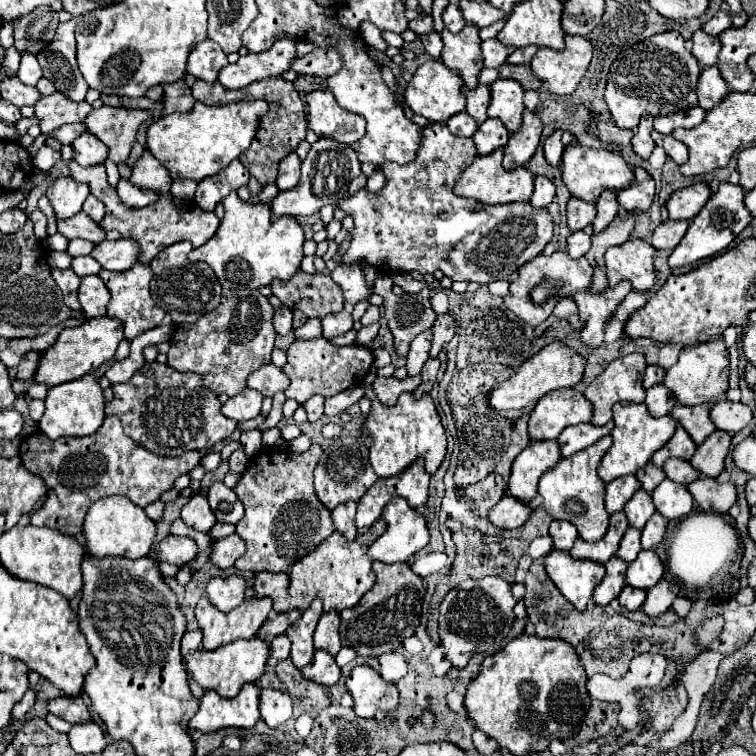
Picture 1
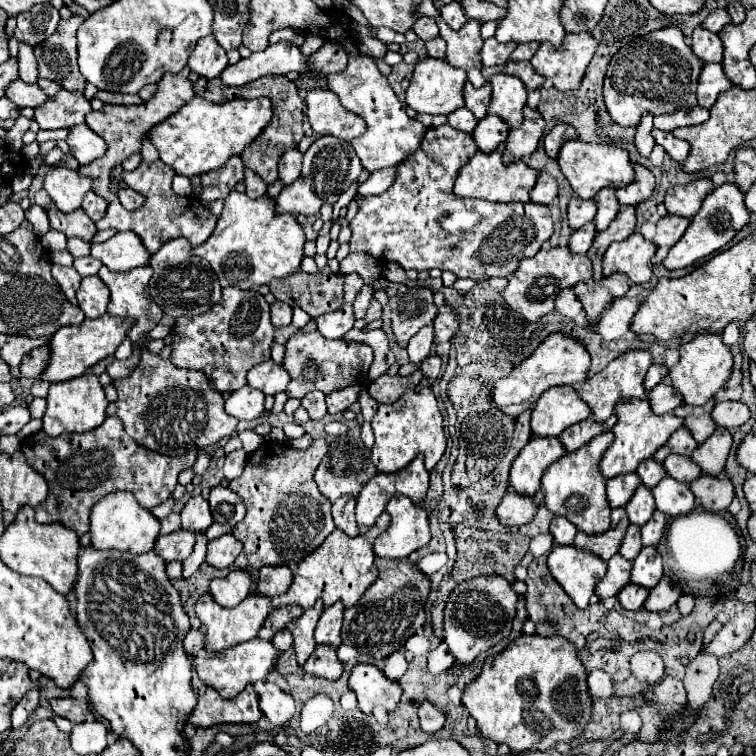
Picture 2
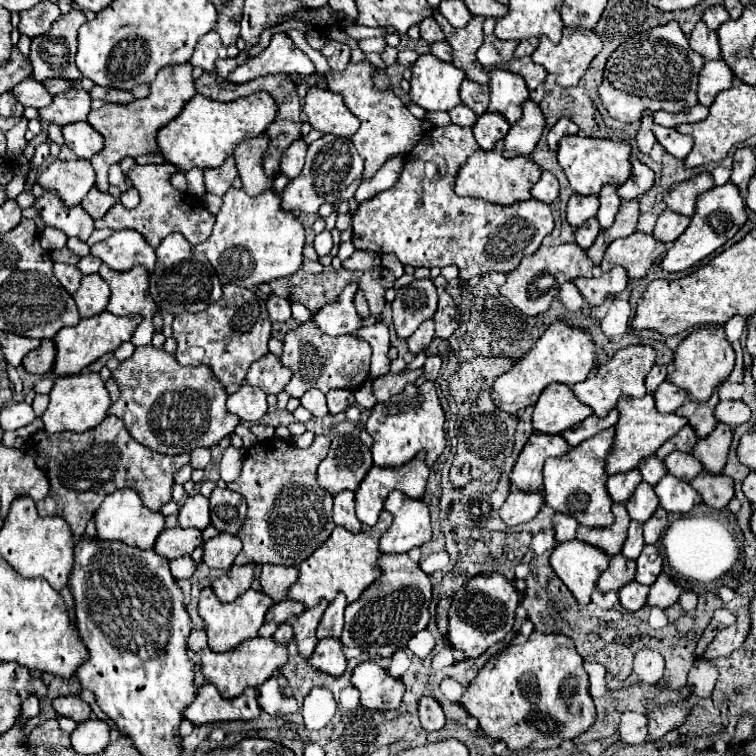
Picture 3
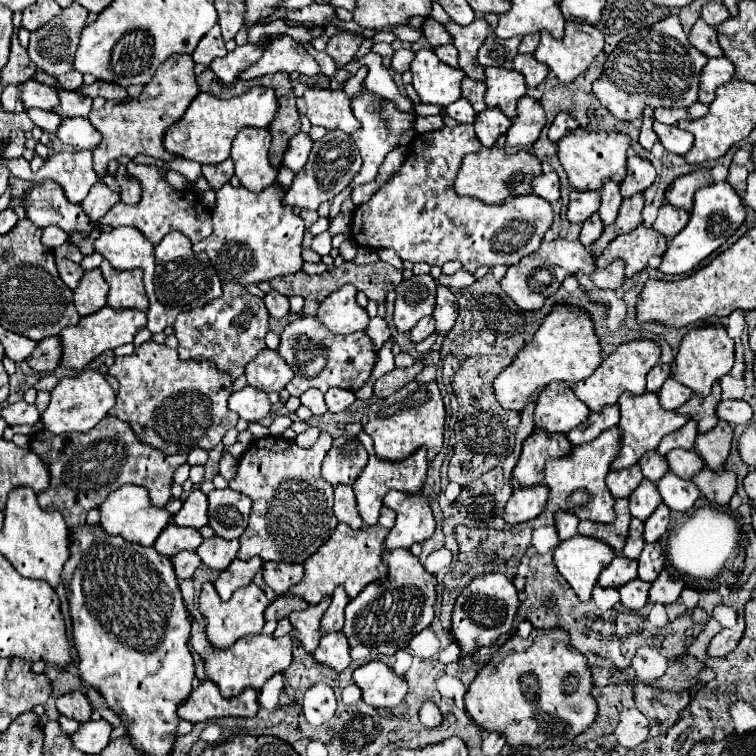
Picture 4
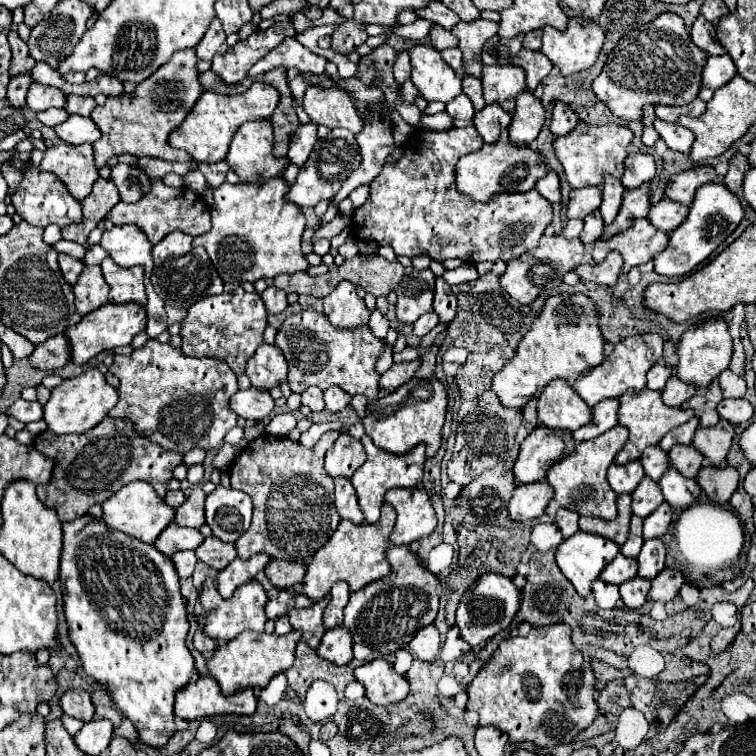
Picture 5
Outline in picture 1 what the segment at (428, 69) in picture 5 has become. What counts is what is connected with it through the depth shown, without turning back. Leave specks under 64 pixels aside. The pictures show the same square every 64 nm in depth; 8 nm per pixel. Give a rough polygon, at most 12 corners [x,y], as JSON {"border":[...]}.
{"border":[[428,60],[404,90],[406,106],[430,122],[464,110],[464,80]]}

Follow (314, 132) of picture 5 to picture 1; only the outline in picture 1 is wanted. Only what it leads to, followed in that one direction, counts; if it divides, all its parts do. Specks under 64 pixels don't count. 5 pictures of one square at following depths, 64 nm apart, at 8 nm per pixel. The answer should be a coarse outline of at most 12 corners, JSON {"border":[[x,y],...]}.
{"border":[[296,152],[280,160],[276,186],[294,188],[300,180],[300,158]]}

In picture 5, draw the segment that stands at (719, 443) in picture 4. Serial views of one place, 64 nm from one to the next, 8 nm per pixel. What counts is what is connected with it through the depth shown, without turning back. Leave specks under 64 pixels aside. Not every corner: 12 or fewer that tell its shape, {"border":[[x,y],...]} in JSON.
{"border":[[720,420],[698,428],[694,446],[712,462],[724,462],[734,438],[734,426]]}

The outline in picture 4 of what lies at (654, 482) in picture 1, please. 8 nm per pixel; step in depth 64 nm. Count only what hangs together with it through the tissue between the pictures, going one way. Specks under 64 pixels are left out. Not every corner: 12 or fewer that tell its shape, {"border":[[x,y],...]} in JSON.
{"border":[[656,450],[640,458],[642,474],[658,482],[666,472],[666,458]]}

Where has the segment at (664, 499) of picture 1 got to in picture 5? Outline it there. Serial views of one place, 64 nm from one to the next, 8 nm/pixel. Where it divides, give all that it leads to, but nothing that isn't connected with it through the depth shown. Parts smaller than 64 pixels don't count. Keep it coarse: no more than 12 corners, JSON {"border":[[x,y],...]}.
{"border":[[670,466],[660,488],[672,508],[688,508],[700,484]]}

